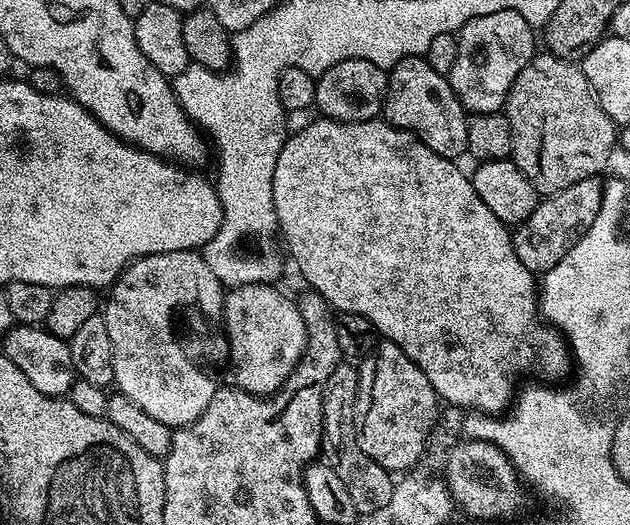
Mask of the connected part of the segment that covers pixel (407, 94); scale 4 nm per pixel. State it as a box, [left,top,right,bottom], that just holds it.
[380,55,468,161]

